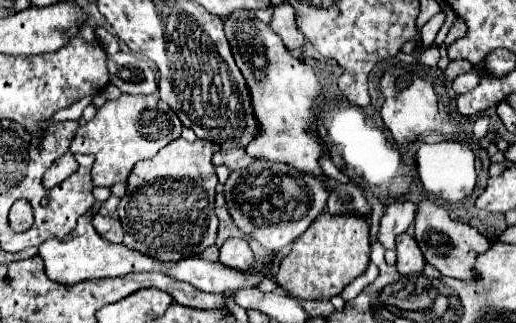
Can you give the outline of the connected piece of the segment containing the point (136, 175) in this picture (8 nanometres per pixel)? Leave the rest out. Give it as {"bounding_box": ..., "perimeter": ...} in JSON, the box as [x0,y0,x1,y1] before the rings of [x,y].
{"bounding_box":[117,138,219,262],"perimeter":[[[177,138],[163,146],[153,158],[141,160],[133,166],[127,178],[127,194],[117,206],[119,222],[123,224],[127,248],[161,262],[181,260],[185,256],[199,256],[217,236],[215,216],[215,188],[217,174],[211,156],[219,150],[209,140],[187,142]]]}

